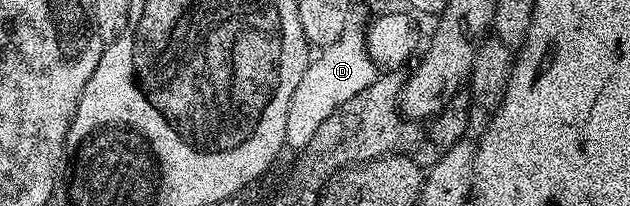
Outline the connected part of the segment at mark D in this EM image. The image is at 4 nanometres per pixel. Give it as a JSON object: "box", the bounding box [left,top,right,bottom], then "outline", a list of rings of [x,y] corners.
{"box":[286,26,377,150],"outline":[[[349,26],[340,36],[340,40],[319,53],[320,56],[309,63],[308,69],[302,74],[302,82],[294,90],[290,98],[290,110],[286,114],[286,144],[289,149],[303,150],[314,138],[314,130],[342,106],[354,94],[362,94],[366,86],[376,81],[377,65],[368,59],[366,51],[366,36],[356,26]]]}

